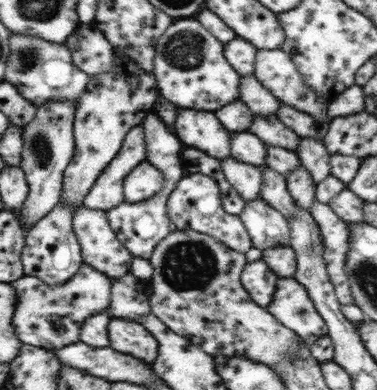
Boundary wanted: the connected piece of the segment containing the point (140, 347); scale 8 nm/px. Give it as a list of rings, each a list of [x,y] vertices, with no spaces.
[[[110,318],[108,325],[110,347],[123,354],[152,364],[159,354],[159,345],[139,320]]]

